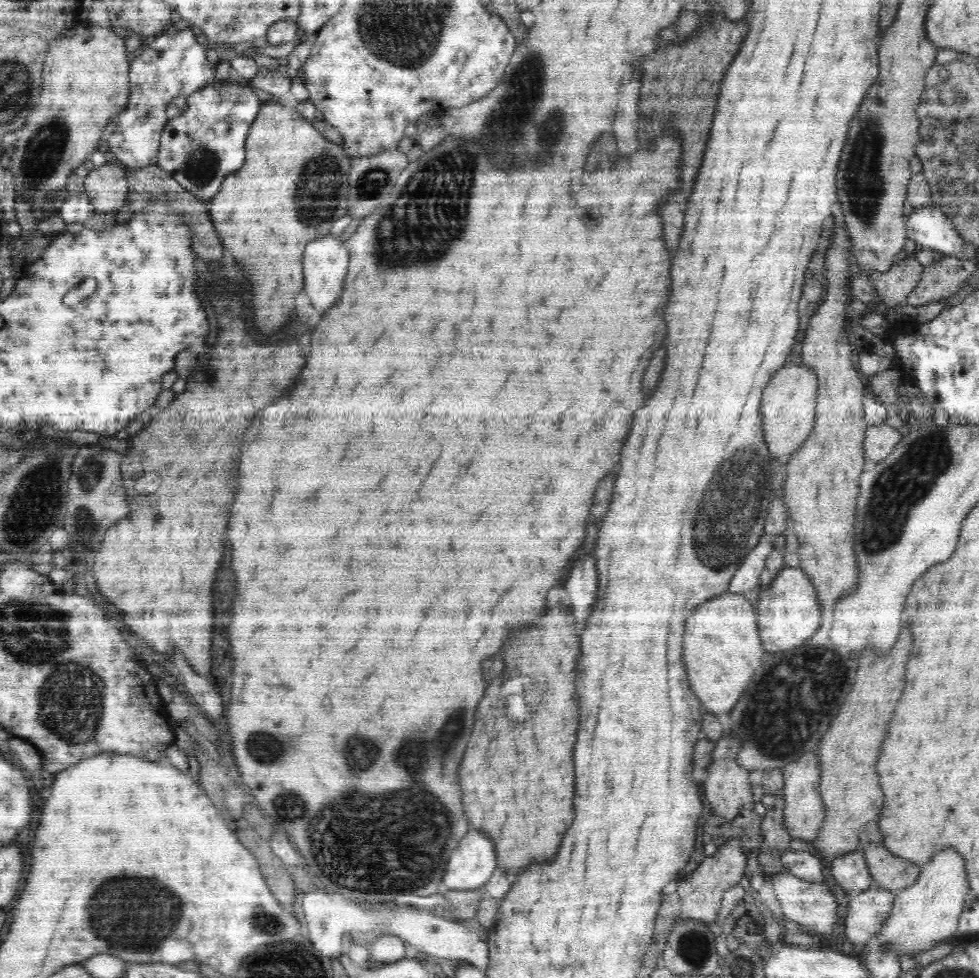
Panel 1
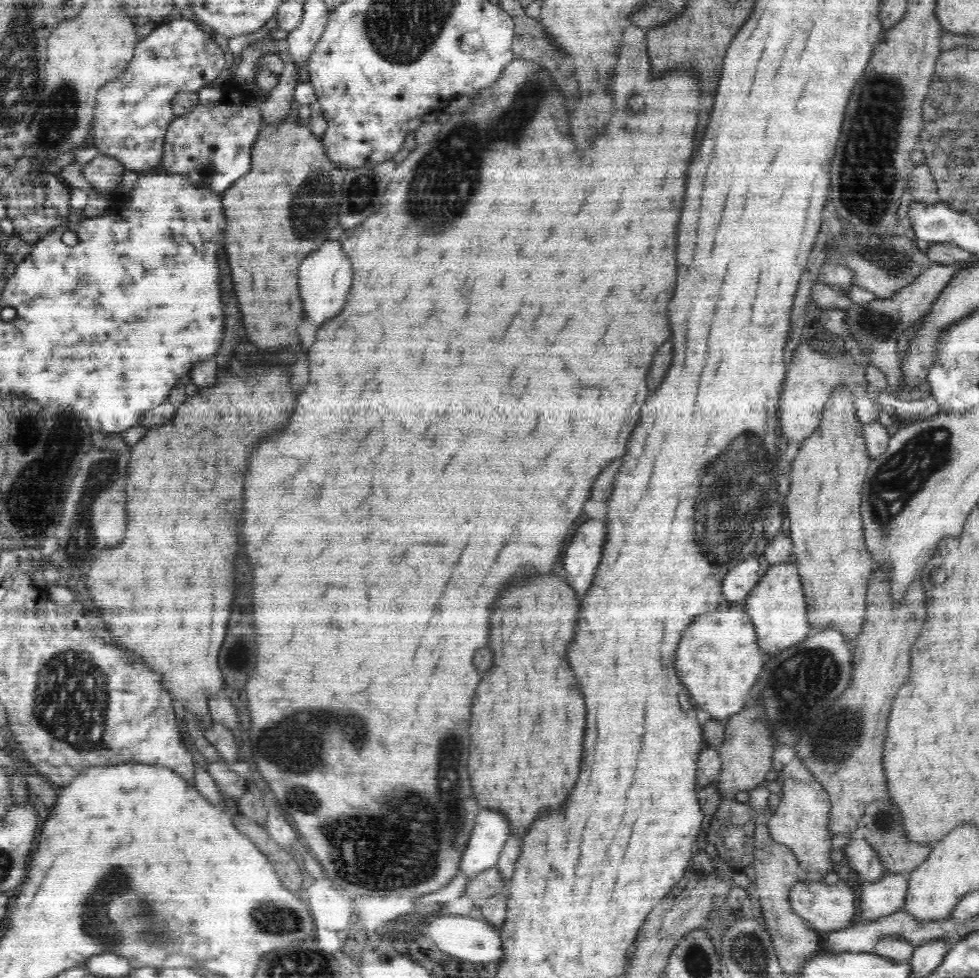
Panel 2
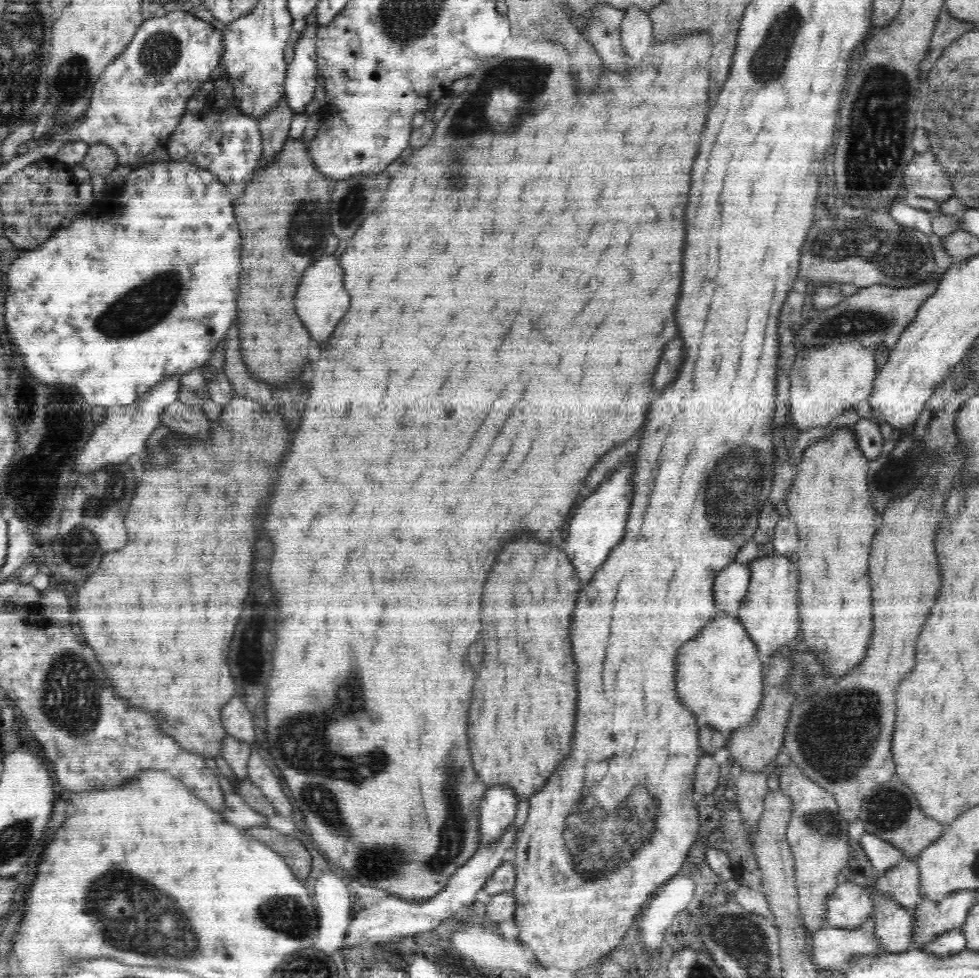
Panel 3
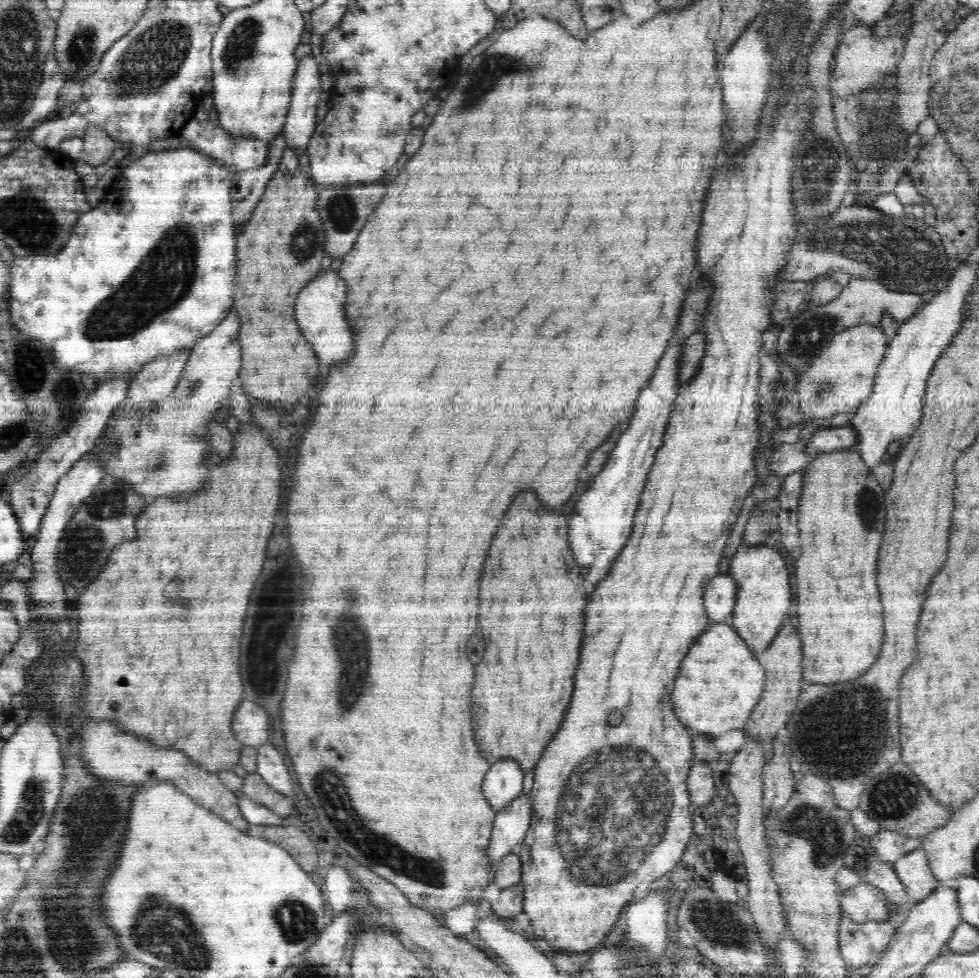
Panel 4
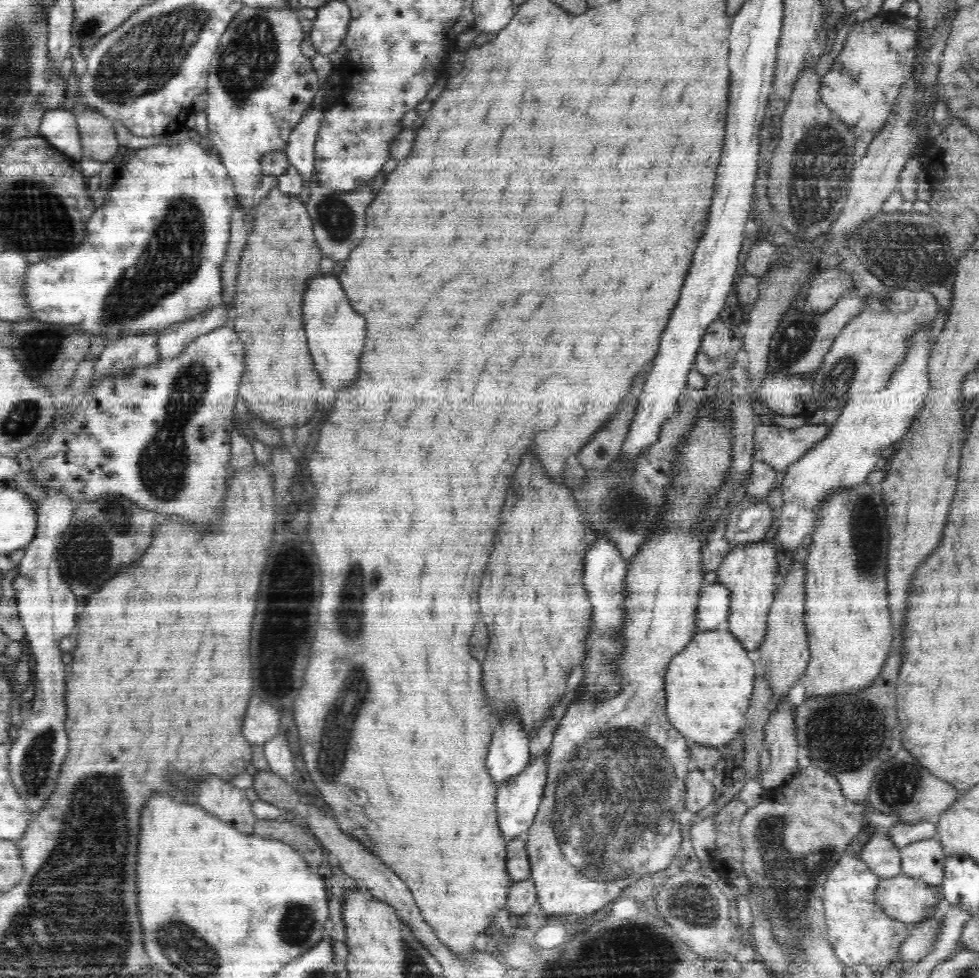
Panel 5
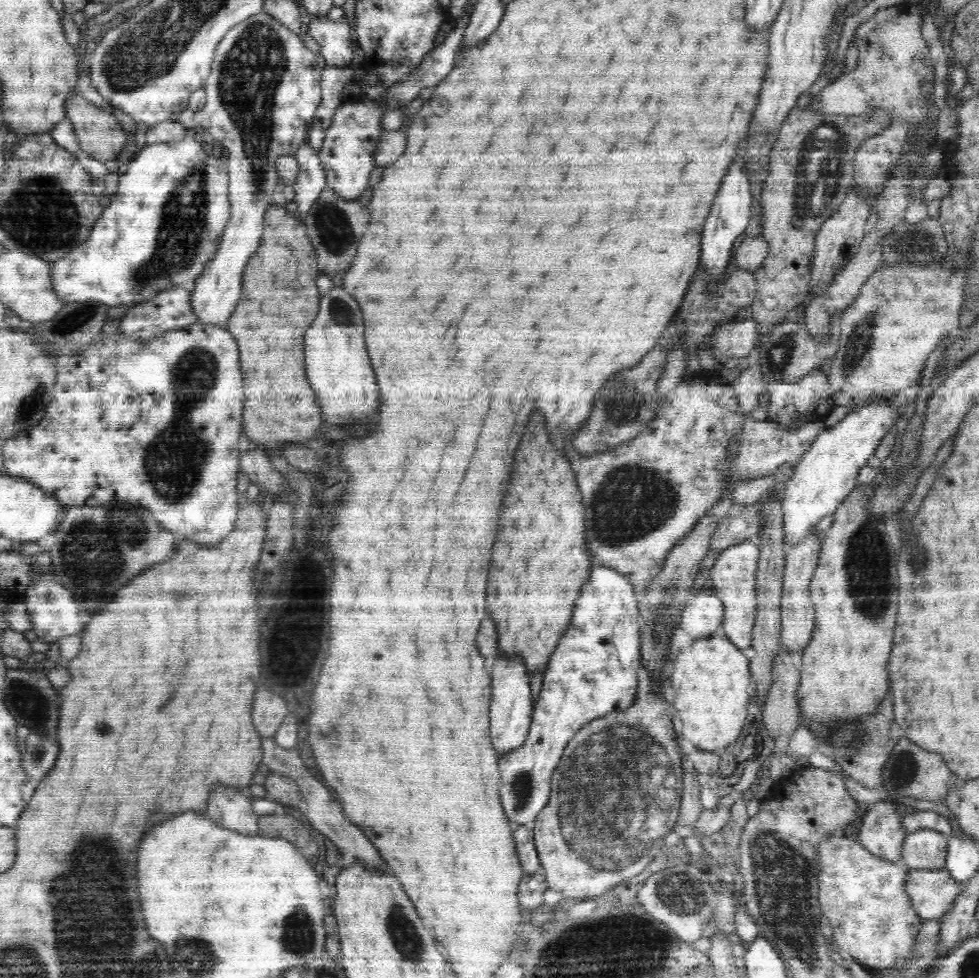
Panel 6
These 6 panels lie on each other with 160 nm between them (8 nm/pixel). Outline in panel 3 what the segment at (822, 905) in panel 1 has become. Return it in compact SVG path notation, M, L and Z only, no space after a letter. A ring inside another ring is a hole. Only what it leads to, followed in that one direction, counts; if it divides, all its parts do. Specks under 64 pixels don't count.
M846 881L839 884L827 898L825 926L853 929L867 918L873 918L875 894L866 887Z

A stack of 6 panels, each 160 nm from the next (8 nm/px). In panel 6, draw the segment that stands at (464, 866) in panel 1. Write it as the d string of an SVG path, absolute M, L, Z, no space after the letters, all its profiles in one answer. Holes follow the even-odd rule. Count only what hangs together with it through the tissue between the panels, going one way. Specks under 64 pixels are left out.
M500 658L494 668L492 676L492 706L490 706L490 718L492 718L492 742L496 744L495 751L500 757L506 751L512 750L524 743L532 721L533 705L530 697L530 679L528 678L528 666L524 666L520 658L508 660Z

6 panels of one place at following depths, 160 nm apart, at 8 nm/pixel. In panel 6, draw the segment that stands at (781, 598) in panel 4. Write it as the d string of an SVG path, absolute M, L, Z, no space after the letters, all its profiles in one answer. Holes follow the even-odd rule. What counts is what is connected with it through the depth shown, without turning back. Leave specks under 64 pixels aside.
M746 539L740 544L729 546L722 550L713 563L710 576L712 579L712 590L723 602L724 621L721 625L725 636L732 645L738 649L752 647L752 634L756 619L757 593L756 593L756 571L758 568L760 551L759 541Z

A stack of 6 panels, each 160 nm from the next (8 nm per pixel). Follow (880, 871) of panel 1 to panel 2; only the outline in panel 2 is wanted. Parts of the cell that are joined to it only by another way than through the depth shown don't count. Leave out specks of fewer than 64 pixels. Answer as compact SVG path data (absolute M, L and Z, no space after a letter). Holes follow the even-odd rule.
M888 798L874 800L872 804L867 806L864 816L857 824L857 836L869 842L886 873L891 874L909 874L916 870L925 862L933 847L933 844L918 844L910 842L906 838L902 826L902 816L898 814L896 806Z

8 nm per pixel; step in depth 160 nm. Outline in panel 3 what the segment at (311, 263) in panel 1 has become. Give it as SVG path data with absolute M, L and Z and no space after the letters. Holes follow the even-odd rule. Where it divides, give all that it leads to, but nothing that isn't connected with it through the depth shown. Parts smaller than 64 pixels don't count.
M324 256L316 260L312 266L308 266L308 270L304 270L296 292L296 312L314 340L326 342L332 336L340 318L348 312L348 304L350 304L350 296L344 290L344 270L338 258Z

